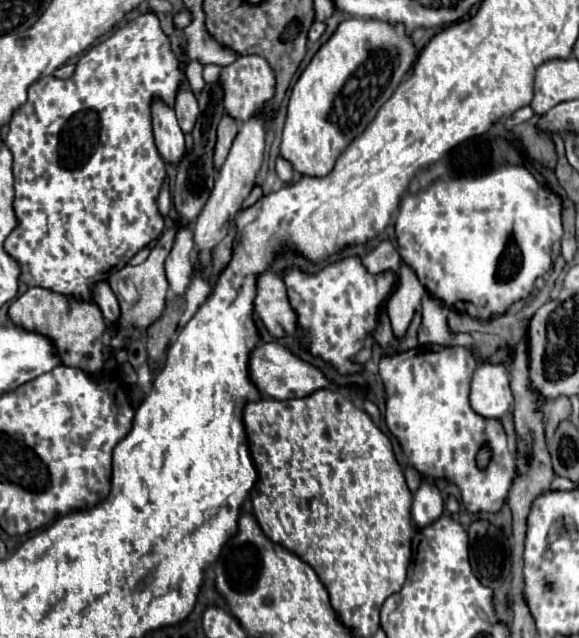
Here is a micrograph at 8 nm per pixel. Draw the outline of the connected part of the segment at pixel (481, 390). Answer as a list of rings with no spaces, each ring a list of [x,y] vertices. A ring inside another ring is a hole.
[[[481,362],[471,378],[471,406],[485,418],[501,418],[513,404],[509,374],[503,364]]]

